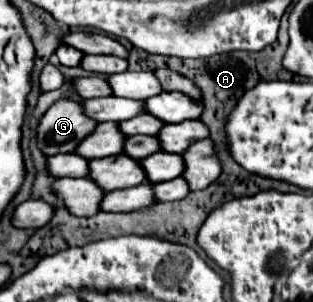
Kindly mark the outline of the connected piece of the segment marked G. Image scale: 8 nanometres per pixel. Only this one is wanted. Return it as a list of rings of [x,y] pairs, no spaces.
[[[61,99],[53,103],[37,125],[37,147],[45,157],[57,153],[73,153],[97,123],[83,115],[81,103]]]

